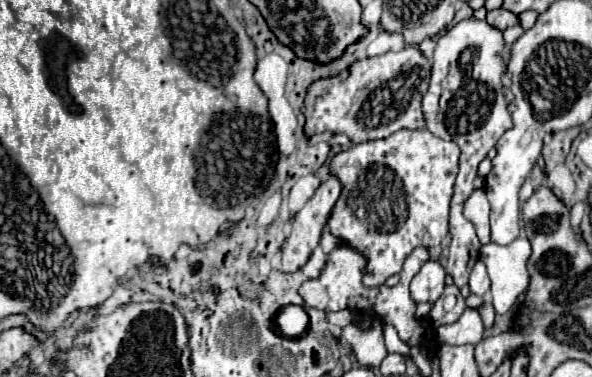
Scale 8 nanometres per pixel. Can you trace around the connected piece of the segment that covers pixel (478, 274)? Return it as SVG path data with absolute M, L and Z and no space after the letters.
M481 260L473 266L471 278L469 278L469 288L477 296L485 296L489 292L489 276L487 276L487 268Z

